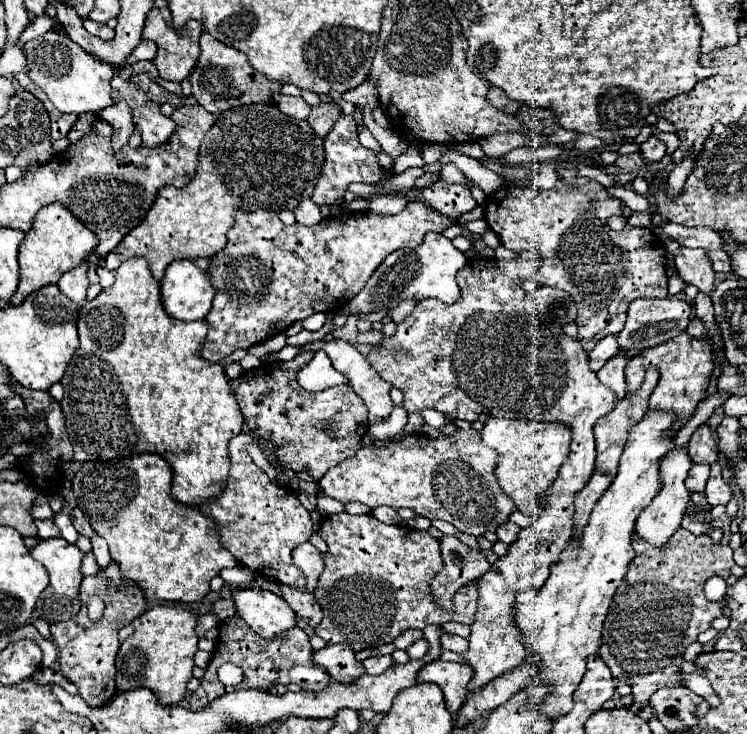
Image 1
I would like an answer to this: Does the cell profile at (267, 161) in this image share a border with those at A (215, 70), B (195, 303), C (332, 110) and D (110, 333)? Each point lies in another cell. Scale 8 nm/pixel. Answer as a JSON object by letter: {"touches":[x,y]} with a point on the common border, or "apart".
{"A":{"touches":[245,104]},"B":{"touches":[173,262]},"C":{"touches":[314,129]},"D":{"touches":[148,264]}}

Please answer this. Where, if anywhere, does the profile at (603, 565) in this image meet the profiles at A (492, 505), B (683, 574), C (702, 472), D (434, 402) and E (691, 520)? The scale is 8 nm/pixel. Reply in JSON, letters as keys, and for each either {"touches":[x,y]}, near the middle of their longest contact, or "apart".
{"A":"apart","B":{"touches":[616,591]},"C":"apart","D":{"touches":[527,590]},"E":"apart"}

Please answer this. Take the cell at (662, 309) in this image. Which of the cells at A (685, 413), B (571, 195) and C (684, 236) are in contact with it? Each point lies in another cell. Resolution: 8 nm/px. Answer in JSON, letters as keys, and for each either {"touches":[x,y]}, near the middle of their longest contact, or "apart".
{"A":{"touches":[662,343]},"B":{"touches":[635,300]},"C":"apart"}

